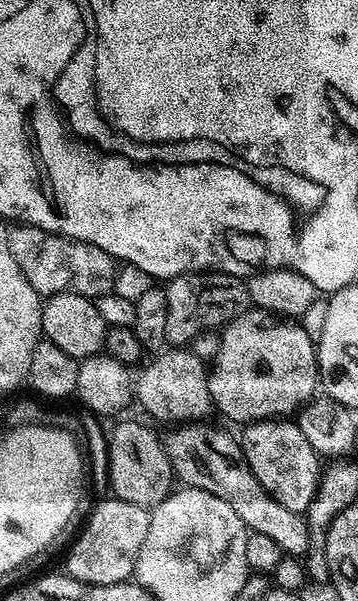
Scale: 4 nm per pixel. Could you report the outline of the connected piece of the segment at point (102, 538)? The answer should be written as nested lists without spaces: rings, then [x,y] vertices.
[[[112,495],[106,496],[106,501],[101,501],[89,513],[89,522],[81,529],[77,542],[69,549],[65,557],[64,572],[76,580],[87,584],[123,584],[136,574],[139,549],[143,547],[143,539],[147,539],[147,523],[150,510],[139,507],[135,503],[127,503],[123,499]]]

